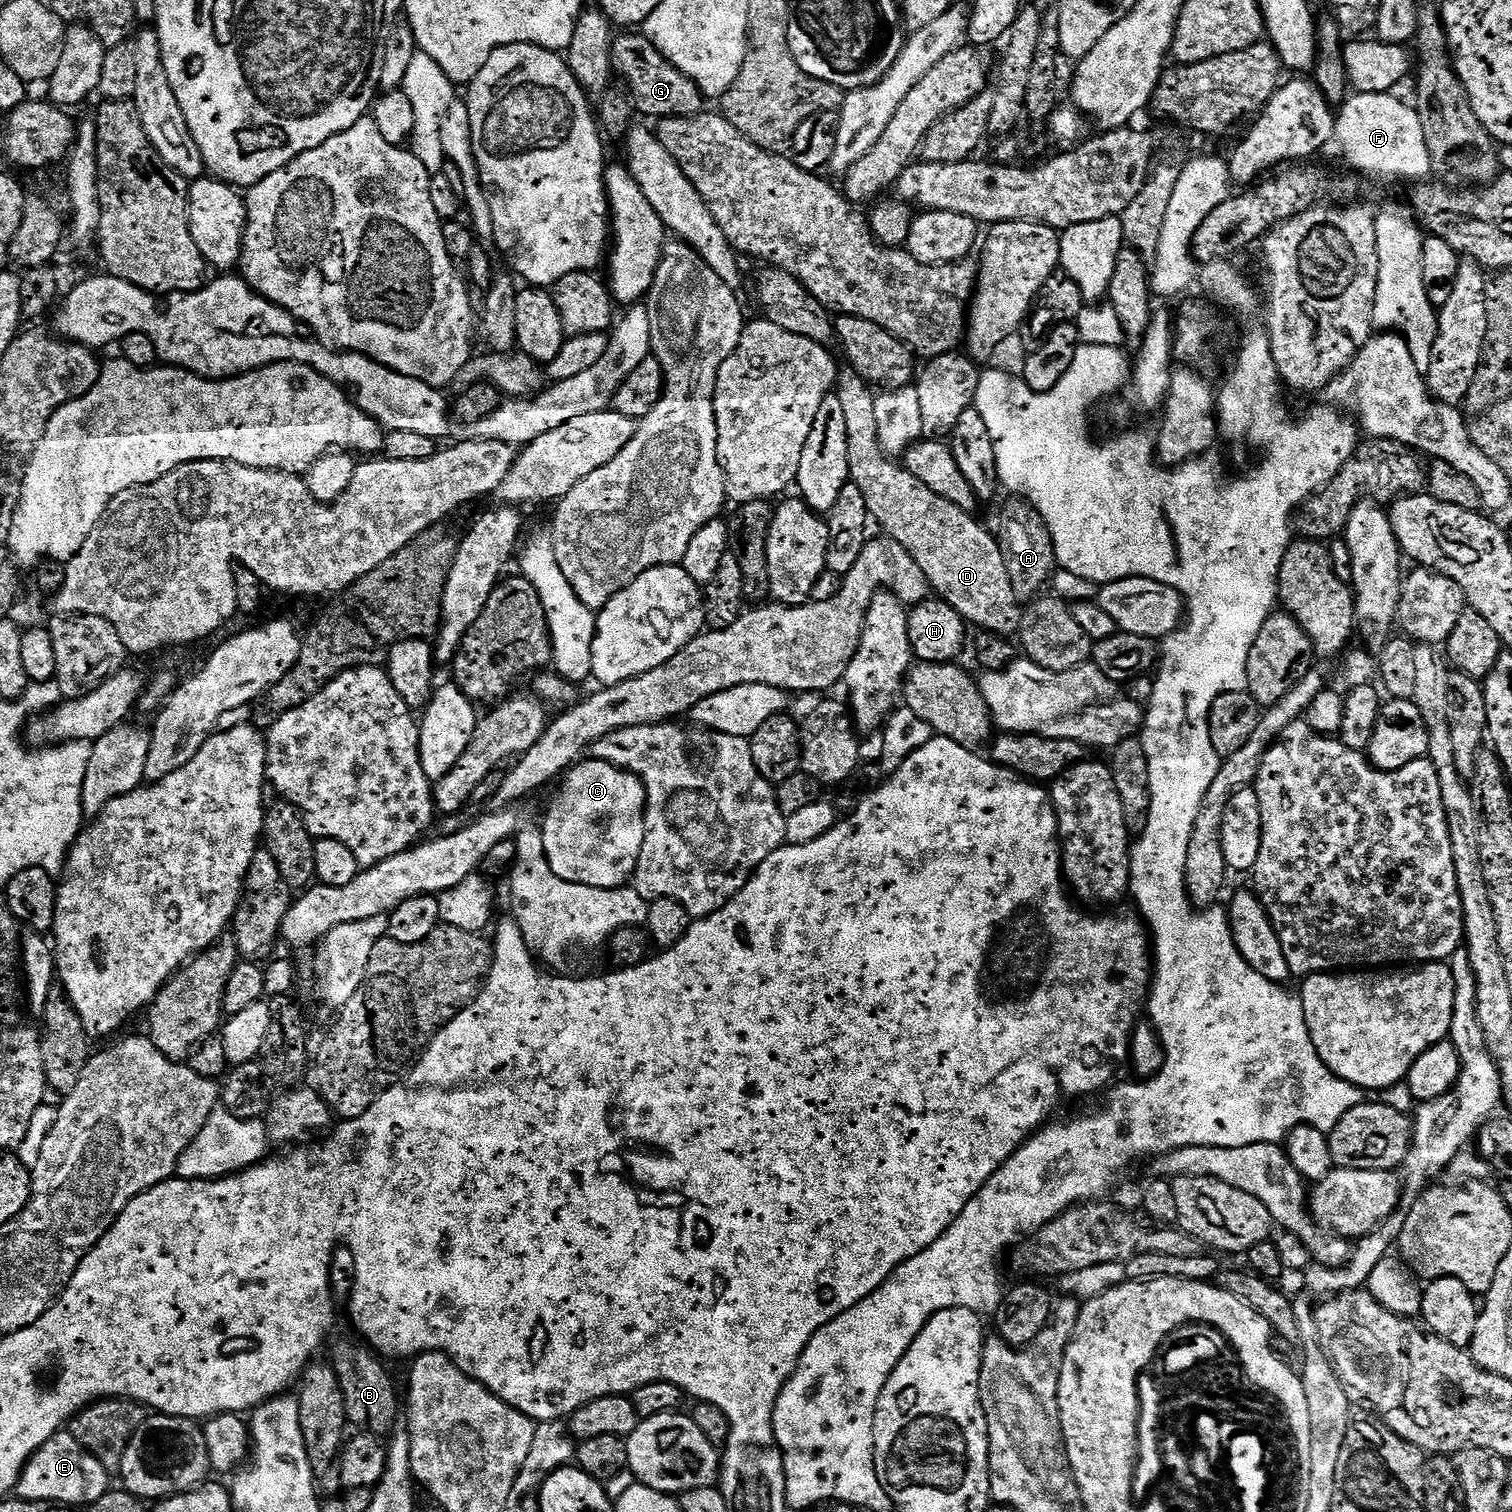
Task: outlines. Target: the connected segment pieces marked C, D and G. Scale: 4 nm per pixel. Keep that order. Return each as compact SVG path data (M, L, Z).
M584 758L564 773L559 784L560 789L542 825L546 858L553 873L566 882L582 886L614 888L627 885L633 879L644 841L644 806L648 802L644 781L610 762Z
M851 366L839 369L834 394L842 402L842 410L846 413L846 434L850 446L848 475L851 483L856 484L858 490L862 490L862 498L866 498L869 517L875 523L877 520L884 527L885 537L896 540L915 558L918 566L922 566L922 572L926 574L929 589L939 599L954 606L954 610L958 610L958 614L965 622L969 625L977 624L975 626L977 629L986 632L996 632L1000 636L1009 638L1015 637L1020 631L1025 609L1022 604L1020 608L1021 597L1010 582L1010 574L1006 574L1006 562L1000 549L999 539L993 533L991 536L972 517L971 511L934 494L934 490L930 490L926 482L918 482L918 478L914 478L914 474L910 474L903 463L884 453L880 448L878 421L874 415L876 396L868 381L861 378Z
M642 34L636 36L617 35L612 42L612 71L625 80L627 91L634 101L637 113L644 116L698 116L706 108L706 97L700 87L678 66L674 66Z

